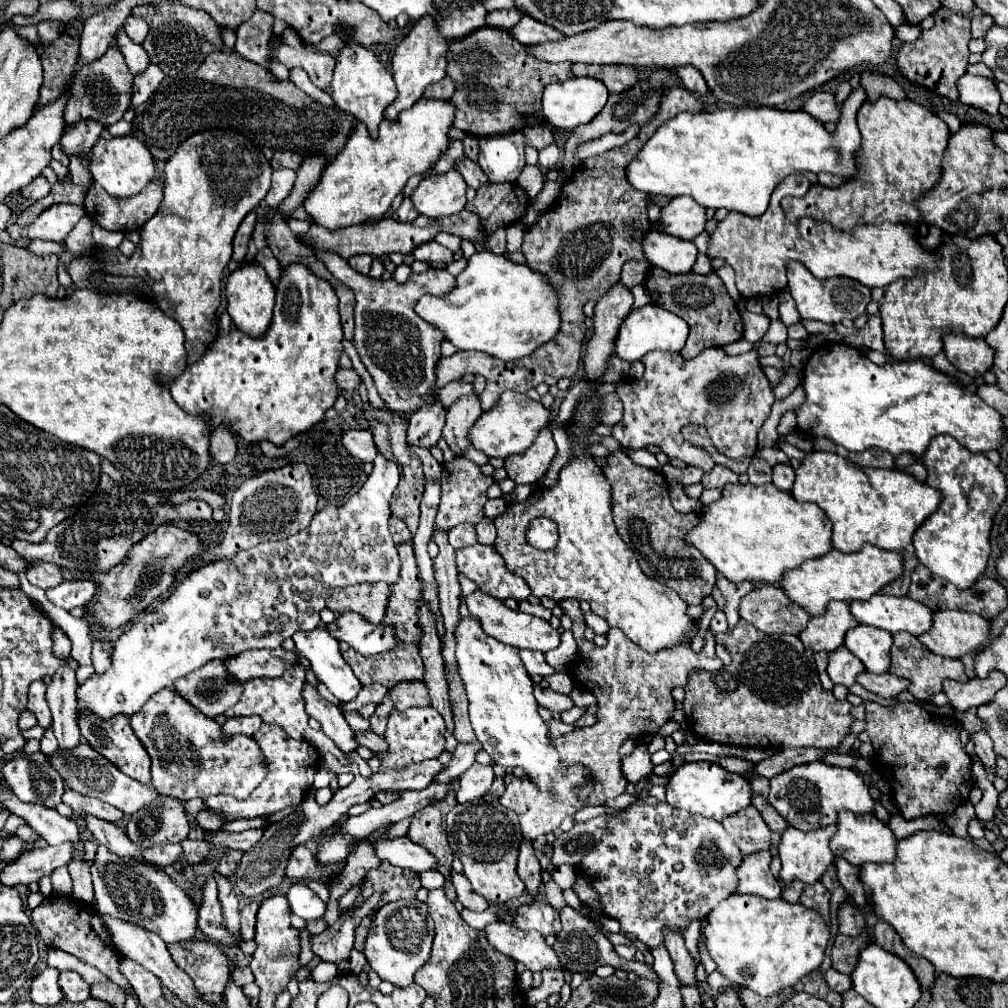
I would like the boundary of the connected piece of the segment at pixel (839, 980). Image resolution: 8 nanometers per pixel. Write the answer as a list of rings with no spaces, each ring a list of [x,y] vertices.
[[[833,968],[825,972],[825,982],[829,984],[829,988],[831,988],[831,990],[835,990],[835,992],[839,992],[839,994],[847,992],[847,990],[853,986],[853,980],[851,980],[851,976],[847,976],[847,974],[841,974],[841,972],[833,970]]]

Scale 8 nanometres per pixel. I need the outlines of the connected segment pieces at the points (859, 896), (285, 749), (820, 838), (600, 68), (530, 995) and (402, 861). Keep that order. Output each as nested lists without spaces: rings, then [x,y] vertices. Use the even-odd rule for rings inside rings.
[[[837,858],[837,876],[841,886],[849,892],[849,896],[855,900],[857,906],[865,906],[867,904],[867,896],[865,896],[865,886],[859,878],[859,866],[849,864],[847,860]]]
[[[263,724],[259,732],[253,734],[253,740],[259,744],[267,762],[265,780],[245,800],[237,800],[235,796],[223,796],[223,794],[209,796],[205,800],[205,808],[225,818],[227,822],[233,822],[239,818],[257,818],[257,816],[265,816],[265,814],[273,814],[273,812],[281,812],[285,808],[297,806],[301,802],[301,796],[305,796],[305,792],[311,790],[313,776],[319,770],[321,758],[317,748],[305,740],[293,740],[291,736],[287,736],[287,732],[281,726]]]
[[[837,826],[821,828],[821,832],[801,832],[797,828],[787,828],[779,844],[781,858],[781,882],[791,884],[793,880],[803,880],[805,884],[815,884],[835,862],[835,854],[829,848],[829,840],[837,832]]]
[[[575,64],[575,76],[599,76],[611,94],[623,94],[639,82],[639,72],[633,66],[607,66],[607,64]]]
[[[545,968],[543,970],[543,984],[539,988],[531,988],[527,992],[527,1002],[537,1004],[541,1000],[547,1000],[551,994],[559,994],[563,984],[565,984],[565,980],[563,980],[561,968]]]
[[[407,836],[405,838],[397,838],[397,840],[371,840],[375,856],[381,862],[389,862],[389,864],[397,864],[401,868],[411,868],[413,872],[423,872],[423,870],[433,870],[433,864],[437,864],[433,860],[433,856],[429,852],[425,852],[425,848],[413,844]]]

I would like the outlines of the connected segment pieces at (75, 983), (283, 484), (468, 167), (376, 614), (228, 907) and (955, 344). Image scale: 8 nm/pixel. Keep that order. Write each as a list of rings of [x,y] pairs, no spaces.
[[[77,972],[59,974],[59,986],[65,994],[65,1000],[83,1002],[89,998],[89,984],[85,984],[85,980],[81,980],[81,976],[77,976]]]
[[[303,462],[287,464],[279,470],[261,472],[257,476],[245,478],[243,484],[233,492],[229,502],[229,522],[223,532],[223,540],[211,546],[207,552],[195,558],[195,568],[205,564],[213,564],[225,558],[233,558],[235,554],[249,550],[267,540],[285,540],[299,530],[307,528],[317,512],[319,492],[313,486],[313,478],[309,466]]]
[[[465,160],[465,164],[459,164],[457,166],[457,170],[461,172],[461,176],[465,178],[465,182],[467,182],[467,186],[471,186],[471,188],[481,188],[481,184],[487,184],[489,182],[489,178],[485,176],[485,172],[479,168],[479,164],[477,162],[473,162],[473,160]]]
[[[355,584],[337,588],[327,600],[327,608],[339,618],[343,612],[359,612],[373,624],[381,624],[389,606],[391,588],[387,584]]]
[[[213,870],[213,878],[215,878],[217,886],[219,886],[219,902],[223,906],[225,928],[227,928],[227,932],[231,936],[235,936],[237,946],[239,946],[241,944],[241,930],[239,930],[241,916],[239,916],[239,898],[237,898],[237,894],[233,890],[233,882],[227,876],[219,874],[217,870]]]
[[[949,334],[943,338],[943,350],[947,358],[969,376],[983,376],[991,370],[995,350],[985,338],[969,338],[965,334]]]

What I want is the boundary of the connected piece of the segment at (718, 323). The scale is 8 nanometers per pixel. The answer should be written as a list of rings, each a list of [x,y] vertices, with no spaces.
[[[651,268],[645,286],[653,304],[681,316],[689,324],[691,332],[685,348],[681,350],[683,358],[695,358],[705,348],[725,346],[743,336],[739,310],[735,308],[733,298],[725,290],[725,284],[721,286],[721,278],[715,272],[699,276],[699,274],[669,274],[661,268]]]

